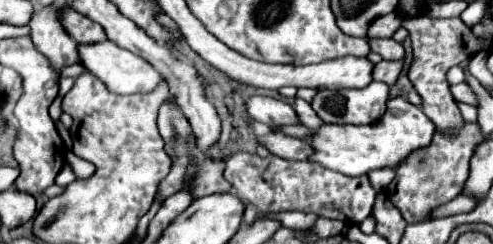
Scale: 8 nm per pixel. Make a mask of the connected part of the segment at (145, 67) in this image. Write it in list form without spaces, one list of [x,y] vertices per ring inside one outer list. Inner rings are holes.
[[[101,41],[101,43],[83,43],[79,45],[79,59],[81,65],[93,73],[95,77],[99,77],[107,89],[111,89],[111,93],[119,93],[119,95],[131,95],[131,93],[147,93],[151,91],[161,75],[157,69],[153,69],[153,65],[149,65],[145,59],[137,57],[131,51],[121,49],[119,45],[113,45],[111,41]]]

